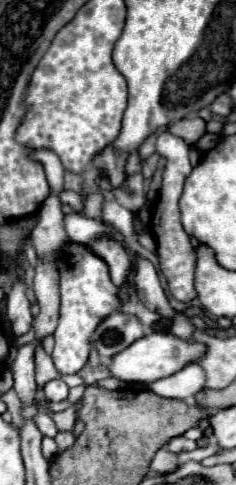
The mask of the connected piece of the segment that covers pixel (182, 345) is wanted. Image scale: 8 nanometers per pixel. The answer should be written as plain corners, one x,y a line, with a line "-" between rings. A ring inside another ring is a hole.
152,332
150,336
136,340
132,346
116,354
110,362
110,372
124,382
148,384
182,370
186,364
198,362
198,356
202,356
202,344
194,344
194,340
182,340
170,332

